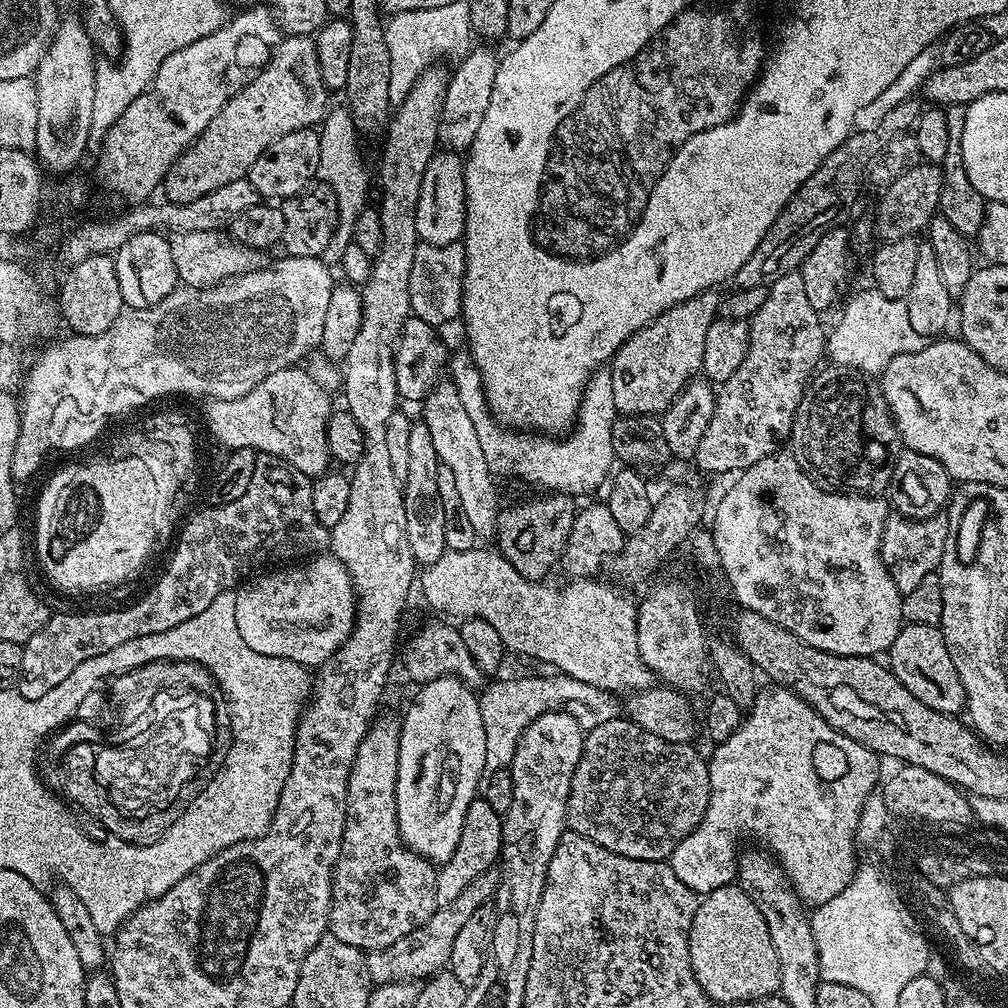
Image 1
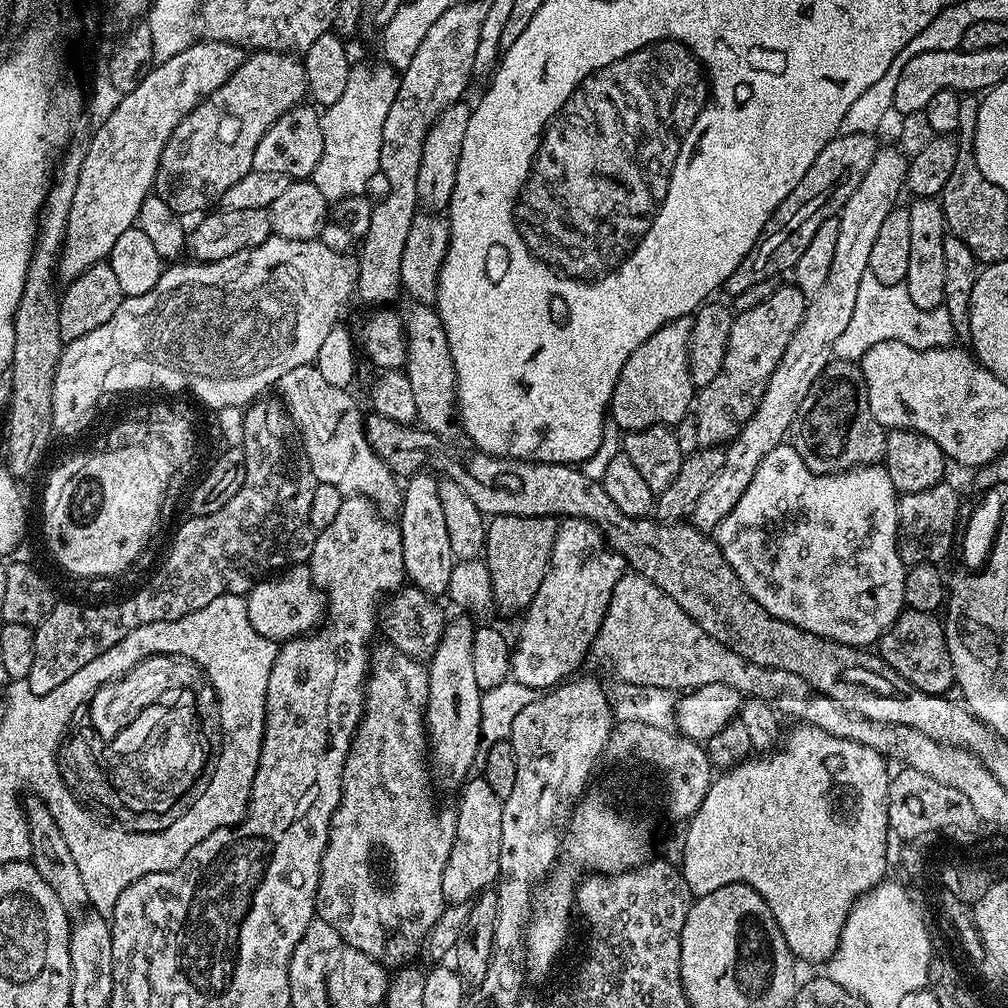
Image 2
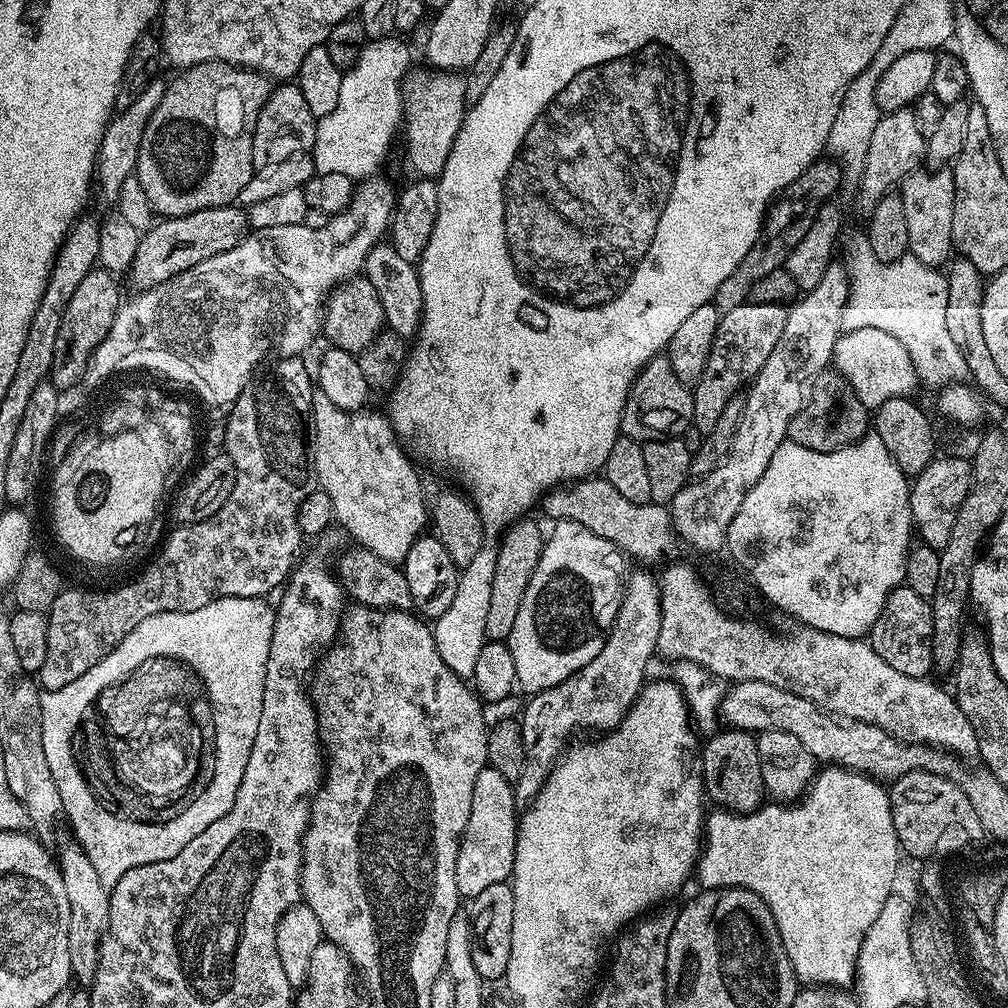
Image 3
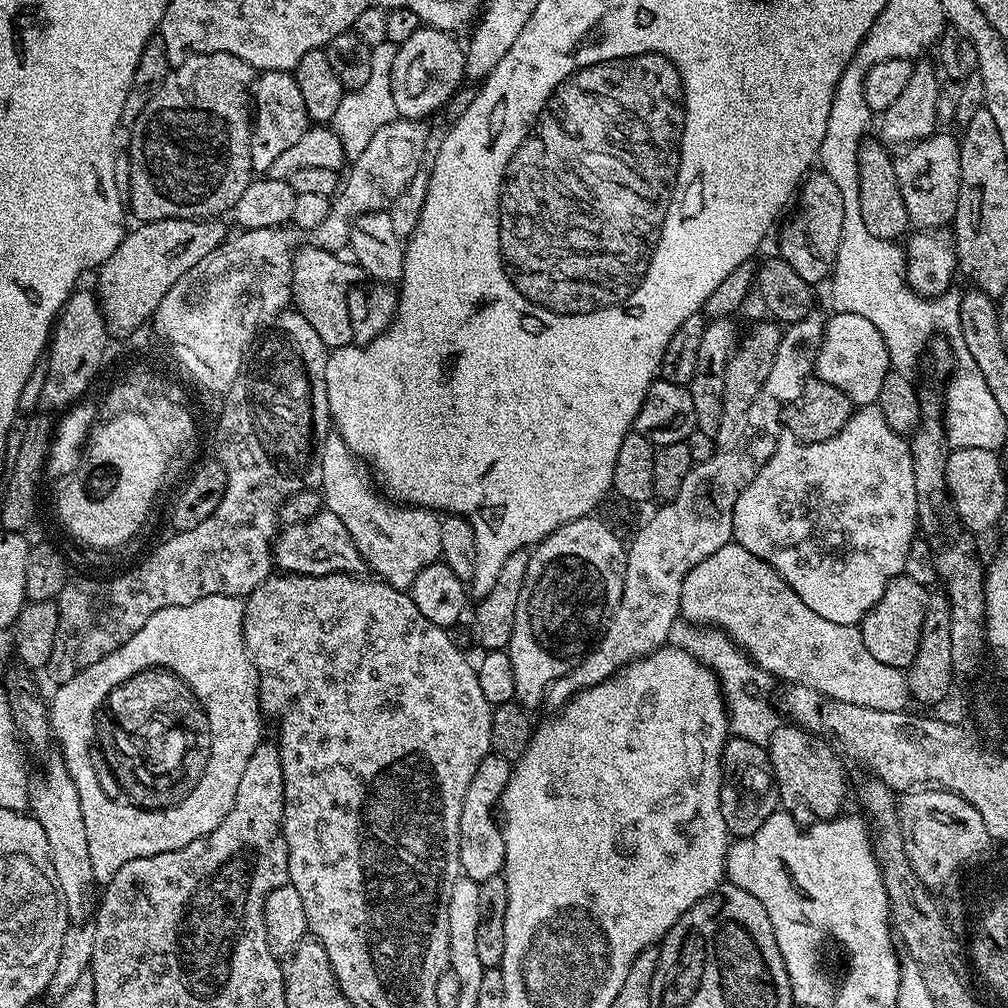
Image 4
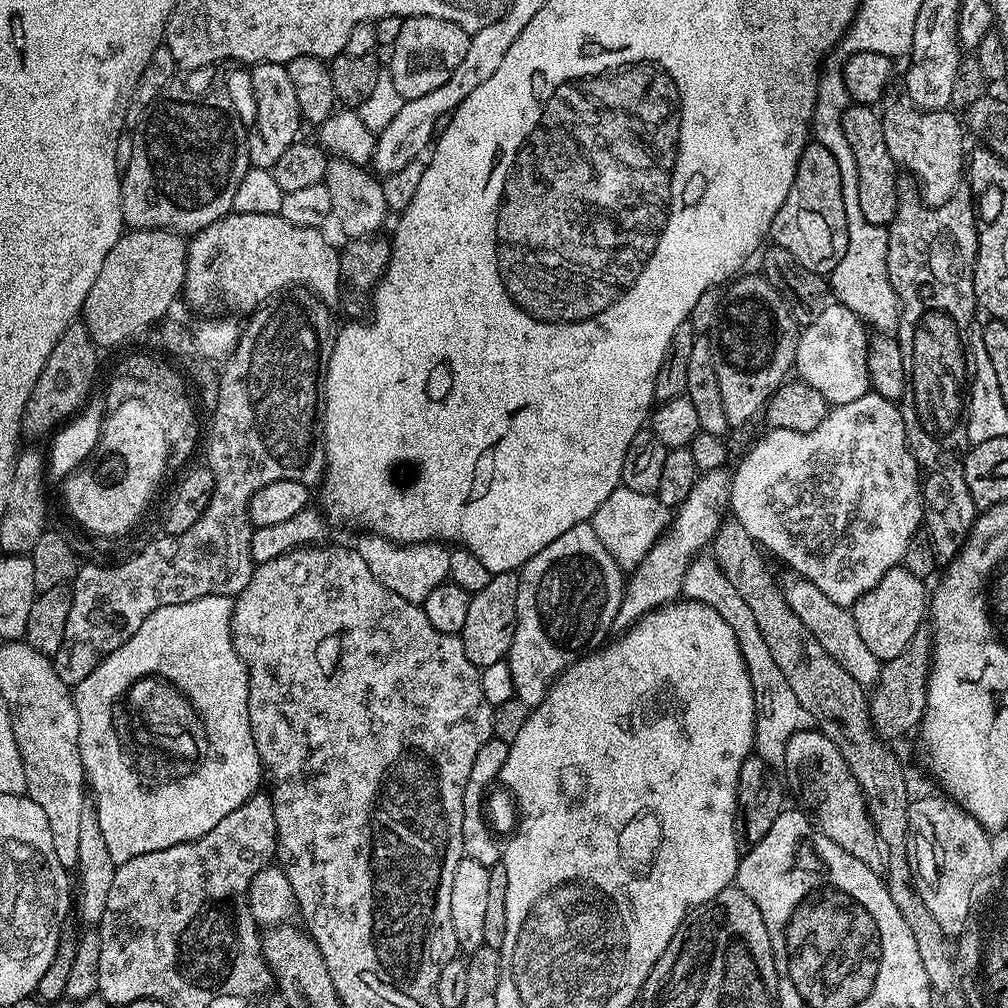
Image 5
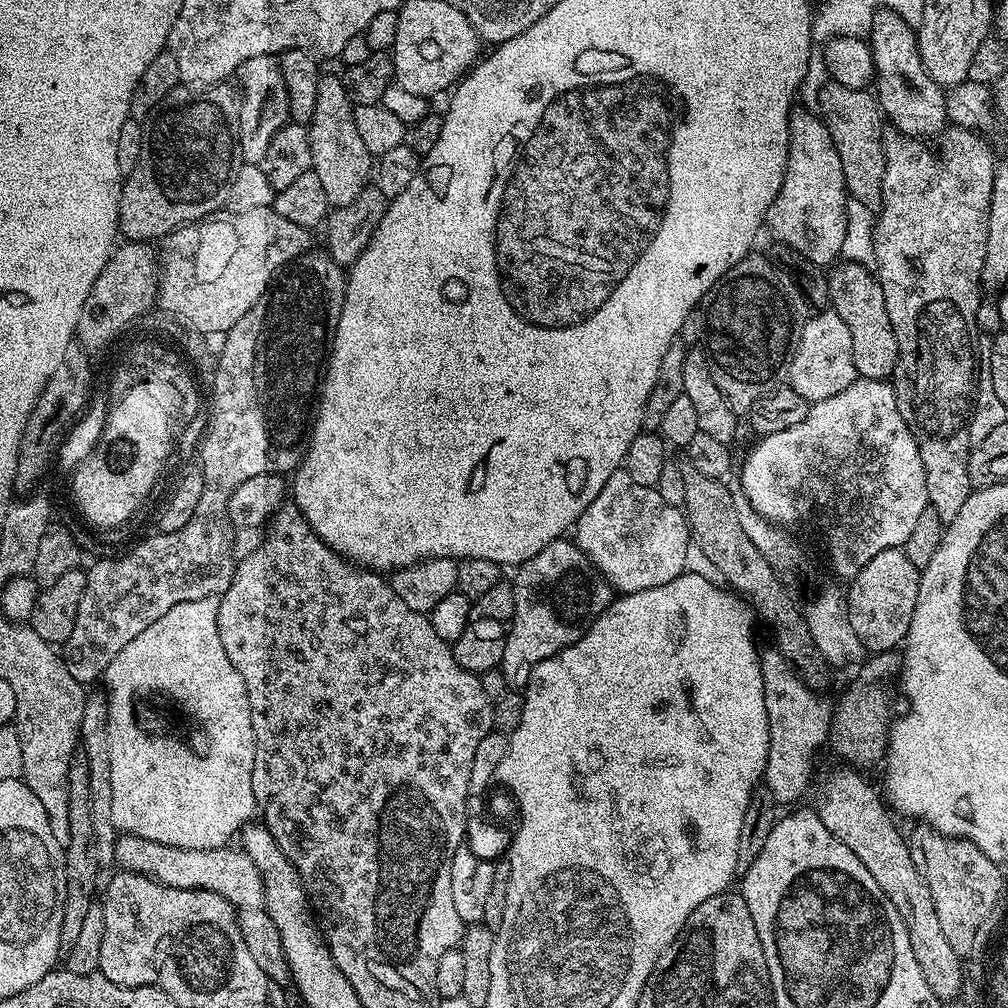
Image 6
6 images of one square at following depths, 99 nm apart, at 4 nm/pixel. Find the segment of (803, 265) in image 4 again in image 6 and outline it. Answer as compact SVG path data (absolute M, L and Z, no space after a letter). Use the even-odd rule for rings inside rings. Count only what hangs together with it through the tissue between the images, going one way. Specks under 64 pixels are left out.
M804 106L793 107L788 119L786 170L766 221L767 231L772 231L771 239L789 244L798 254L806 254L810 262L835 265L841 259L842 242L846 242L848 197L842 158L838 158L830 130L815 111Z

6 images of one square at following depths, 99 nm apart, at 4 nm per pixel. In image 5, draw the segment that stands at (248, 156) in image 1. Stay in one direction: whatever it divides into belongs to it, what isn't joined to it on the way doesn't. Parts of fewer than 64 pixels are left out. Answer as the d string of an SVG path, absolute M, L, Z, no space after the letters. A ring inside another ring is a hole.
M201 68L191 78L173 80L135 125L130 166L120 177L120 205L129 229L165 228L168 232L195 234L232 211L234 194L250 167L248 137L246 124L232 113L227 90L212 74L212 68Z

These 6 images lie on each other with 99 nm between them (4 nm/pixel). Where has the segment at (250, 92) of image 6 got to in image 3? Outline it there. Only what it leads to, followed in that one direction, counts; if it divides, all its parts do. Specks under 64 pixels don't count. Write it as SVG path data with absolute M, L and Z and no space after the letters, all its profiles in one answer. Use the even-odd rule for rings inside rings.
M280 82L269 91L266 102L258 114L258 122L252 135L252 167L275 166L278 162L286 162L286 158L294 158L311 153L316 141L316 122L318 117L310 114L310 106L306 106L306 98L302 98L302 90L295 82Z

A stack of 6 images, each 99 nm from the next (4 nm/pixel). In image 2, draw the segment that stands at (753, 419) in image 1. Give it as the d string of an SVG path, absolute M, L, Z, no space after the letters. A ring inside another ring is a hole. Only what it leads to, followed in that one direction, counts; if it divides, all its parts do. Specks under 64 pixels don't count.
M781 283L766 302L758 302L758 306L733 315L722 370L718 370L710 386L699 389L694 396L694 419L700 448L718 448L735 440L744 423L754 414L758 402L762 402L770 376L782 354L786 354L786 346L790 338L794 338L794 330L798 330L798 322L802 322L802 314L808 305L802 290L798 290L795 283L787 283Z

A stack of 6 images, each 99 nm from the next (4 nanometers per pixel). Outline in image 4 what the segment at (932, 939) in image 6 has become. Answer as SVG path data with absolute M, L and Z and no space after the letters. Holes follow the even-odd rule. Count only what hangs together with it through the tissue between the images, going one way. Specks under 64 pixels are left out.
M792 724L776 728L767 747L776 788L785 809L790 810L798 804L805 804L818 820L835 819L841 813L842 796L846 792L842 770L844 764L827 740Z

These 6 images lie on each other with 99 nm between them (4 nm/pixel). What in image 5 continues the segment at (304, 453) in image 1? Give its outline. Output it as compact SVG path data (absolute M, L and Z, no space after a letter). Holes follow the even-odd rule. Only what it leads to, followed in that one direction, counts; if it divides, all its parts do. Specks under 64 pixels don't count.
M364 534L354 544L356 552L362 554L362 562L370 569L370 574L386 586L386 590L394 590L398 598L406 598L406 602L423 605L426 594L434 590L434 586L445 583L450 574L450 551L443 543L395 544L385 536Z

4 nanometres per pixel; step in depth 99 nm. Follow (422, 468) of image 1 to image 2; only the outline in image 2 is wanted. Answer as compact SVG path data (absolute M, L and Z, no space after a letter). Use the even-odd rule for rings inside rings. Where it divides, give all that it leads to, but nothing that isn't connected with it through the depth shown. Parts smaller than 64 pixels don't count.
M427 471L407 477L403 485L404 503L398 513L398 527L402 538L402 562L405 577L411 587L421 588L427 596L443 597L448 591L448 579L454 565L450 550L450 537L446 531L446 518L442 515L442 498L438 498L440 480Z

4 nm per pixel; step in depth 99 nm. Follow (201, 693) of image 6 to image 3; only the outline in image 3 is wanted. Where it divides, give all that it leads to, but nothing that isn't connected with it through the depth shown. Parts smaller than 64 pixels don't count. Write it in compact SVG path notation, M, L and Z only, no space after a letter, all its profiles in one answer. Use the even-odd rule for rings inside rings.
M259 596L222 598L202 606L202 610L154 614L138 622L138 626L134 626L134 630L130 630L130 634L126 634L126 638L122 638L122 642L118 642L118 646L110 650L106 658L90 666L82 678L74 678L74 682L70 682L70 686L62 686L62 690L41 695L40 730L46 763L50 766L54 786L58 786L58 794L62 798L63 815L72 823L71 835L82 846L82 850L86 850L86 858L90 858L104 888L111 890L118 878L122 878L126 870L134 870L134 866L174 858L178 850L190 842L190 838L198 838L206 826L218 822L218 818L222 818L222 814L234 806L238 786L242 786L242 773L246 771L246 758L250 758L250 746L254 746L254 734L258 734L258 717L262 715L266 658L270 654L270 638L276 621L273 605L268 605L268 602ZM149 656L183 657L192 661L192 665L200 669L201 676L207 677L213 700L219 703L218 764L212 784L200 796L199 802L193 804L179 819L164 825L164 828L140 828L140 824L124 824L124 820L112 820L104 808L96 808L96 800L88 795L68 751L75 717L84 711L88 699Z

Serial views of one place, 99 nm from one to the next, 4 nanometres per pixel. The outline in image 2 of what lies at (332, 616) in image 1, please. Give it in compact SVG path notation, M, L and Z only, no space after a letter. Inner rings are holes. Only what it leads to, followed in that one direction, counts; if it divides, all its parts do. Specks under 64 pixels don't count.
M293 564L275 574L259 580L246 597L248 617L258 634L268 640L283 642L307 636L325 619L326 600L312 580L304 564Z

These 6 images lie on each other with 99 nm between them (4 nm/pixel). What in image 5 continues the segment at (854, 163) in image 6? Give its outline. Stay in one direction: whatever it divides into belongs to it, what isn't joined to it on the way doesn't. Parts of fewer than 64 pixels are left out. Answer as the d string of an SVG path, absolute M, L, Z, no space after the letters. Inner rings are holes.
M852 104L844 111L842 130L846 130L846 142L854 153L854 163L858 166L858 206L862 206L862 218L881 226L892 223L900 205L901 191L896 188L898 166L890 158L884 141L884 122L881 113L866 104Z

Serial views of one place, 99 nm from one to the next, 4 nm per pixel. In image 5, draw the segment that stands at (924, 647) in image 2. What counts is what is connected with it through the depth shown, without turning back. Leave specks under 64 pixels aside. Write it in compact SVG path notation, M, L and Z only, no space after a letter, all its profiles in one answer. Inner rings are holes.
M903 566L886 570L878 582L858 602L853 604L850 611L854 618L854 626L858 626L858 634L862 642L866 642L866 650L874 654L881 662L898 658L902 650L914 638L914 634L925 623L926 609L930 604L929 589L924 589L925 581L921 577L910 574Z

